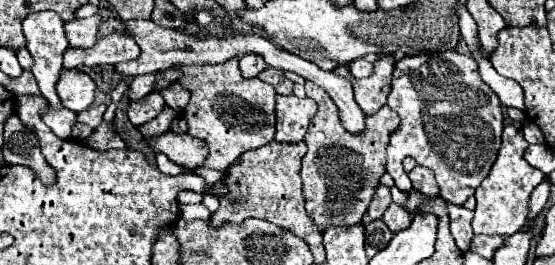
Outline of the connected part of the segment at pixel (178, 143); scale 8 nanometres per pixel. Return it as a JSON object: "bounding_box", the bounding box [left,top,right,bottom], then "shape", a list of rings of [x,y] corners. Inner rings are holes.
{"bounding_box":[149,132,207,170],"shape":[[[165,132],[149,142],[155,150],[161,150],[167,154],[169,160],[175,164],[187,168],[187,170],[197,170],[205,164],[207,158],[207,146],[205,142],[189,136],[189,134],[173,134]]]}

